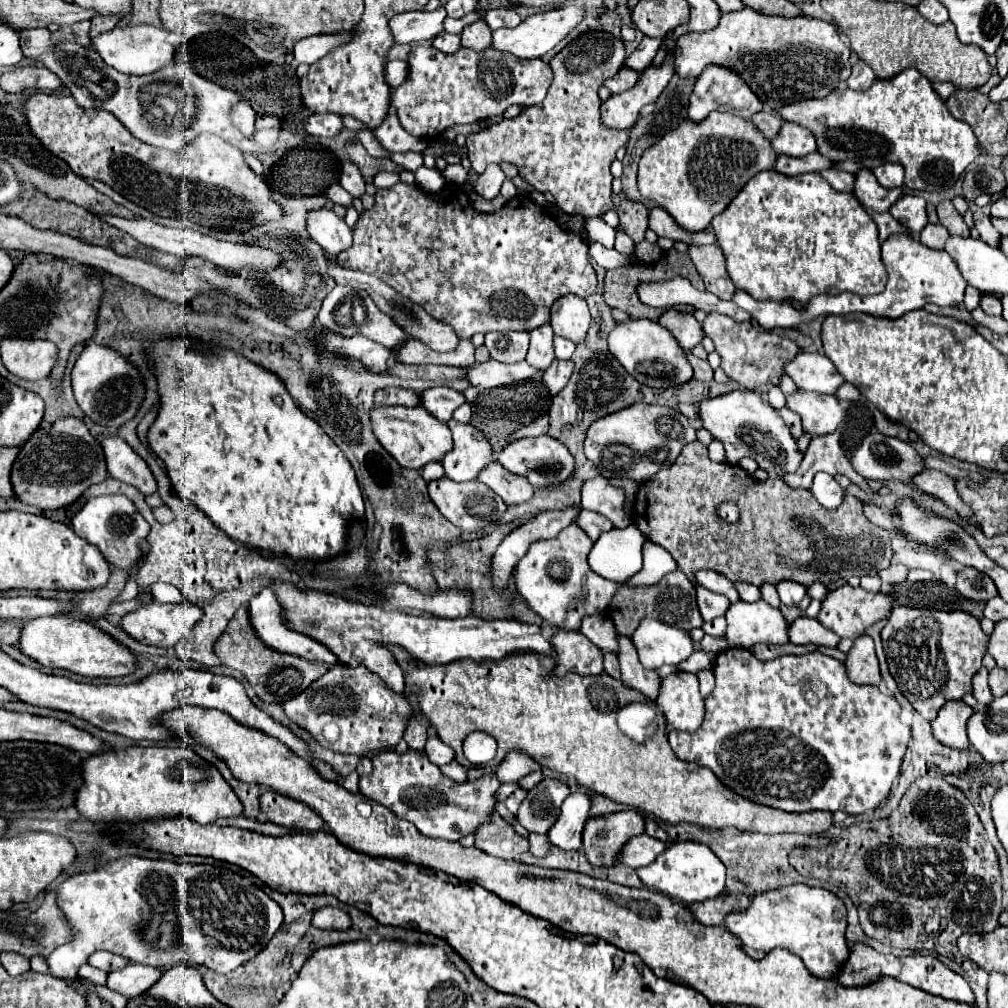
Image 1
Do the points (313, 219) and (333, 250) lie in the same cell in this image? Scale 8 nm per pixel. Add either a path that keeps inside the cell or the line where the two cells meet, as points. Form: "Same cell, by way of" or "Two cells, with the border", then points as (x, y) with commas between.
Same cell, by way of (322, 235)

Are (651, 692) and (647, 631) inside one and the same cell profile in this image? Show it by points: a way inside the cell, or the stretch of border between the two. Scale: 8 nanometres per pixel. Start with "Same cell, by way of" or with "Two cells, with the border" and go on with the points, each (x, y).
Two cells, with the border (631, 638), (633, 640), (633, 643), (635, 644), (635, 647), (637, 648), (639, 661), (644, 665), (644, 668), (657, 670)

